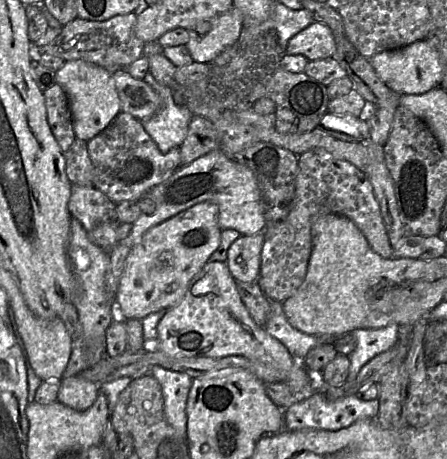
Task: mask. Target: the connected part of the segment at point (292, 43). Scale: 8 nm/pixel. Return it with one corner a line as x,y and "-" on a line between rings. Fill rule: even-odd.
314,21
287,43
286,54
304,55
309,61
332,58
336,43
332,30
321,21

